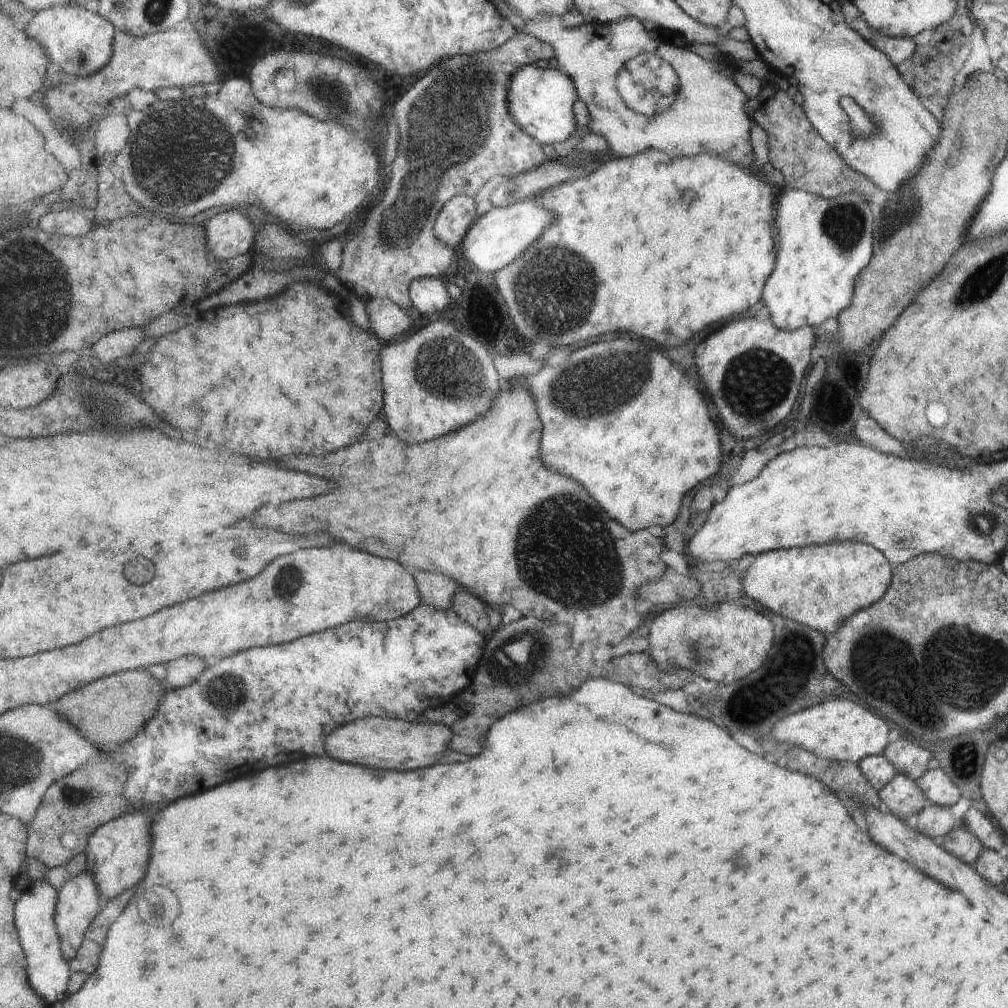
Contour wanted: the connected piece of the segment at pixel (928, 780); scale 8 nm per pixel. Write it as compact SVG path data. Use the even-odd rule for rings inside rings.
M939 768L926 770L917 780L917 786L931 805L950 807L959 800L958 788Z

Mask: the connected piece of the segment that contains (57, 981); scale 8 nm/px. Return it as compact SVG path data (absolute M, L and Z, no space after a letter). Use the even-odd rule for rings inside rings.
M46 879L32 882L15 903L14 919L28 960L28 977L33 988L49 1002L59 1002L68 995L71 970L63 958L61 939L56 925L58 891Z

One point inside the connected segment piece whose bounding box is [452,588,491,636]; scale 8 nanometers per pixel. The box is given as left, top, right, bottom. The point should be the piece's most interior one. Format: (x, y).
(468, 605)

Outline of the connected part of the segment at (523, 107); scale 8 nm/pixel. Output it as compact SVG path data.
M527 65L516 70L510 82L510 91L508 92L508 109L512 113L514 120L520 127L539 141L541 144L555 144L567 140L571 134L575 135L577 128L576 104L580 101L576 83L569 75L561 72L559 68L550 65L547 69L541 69L535 66Z

